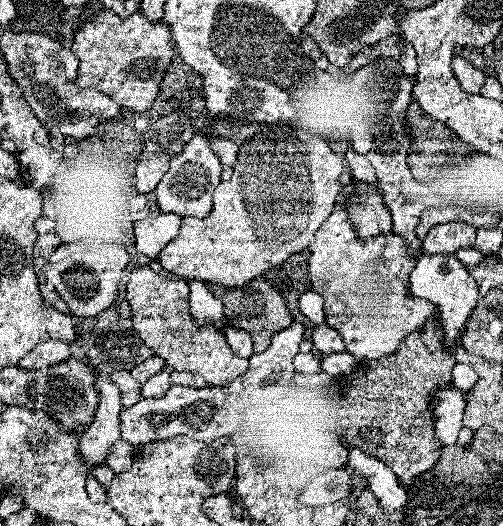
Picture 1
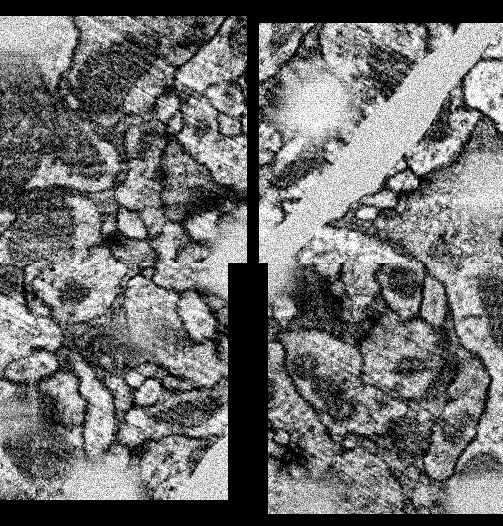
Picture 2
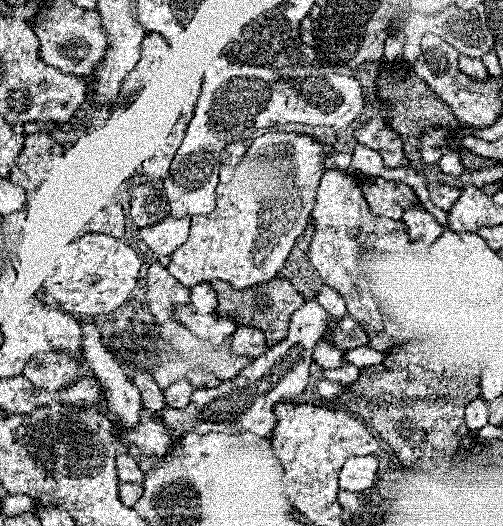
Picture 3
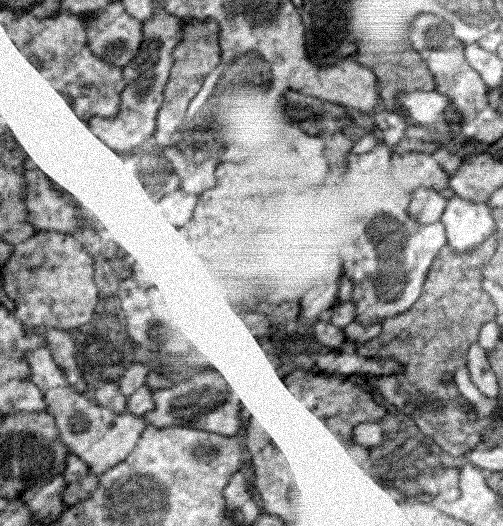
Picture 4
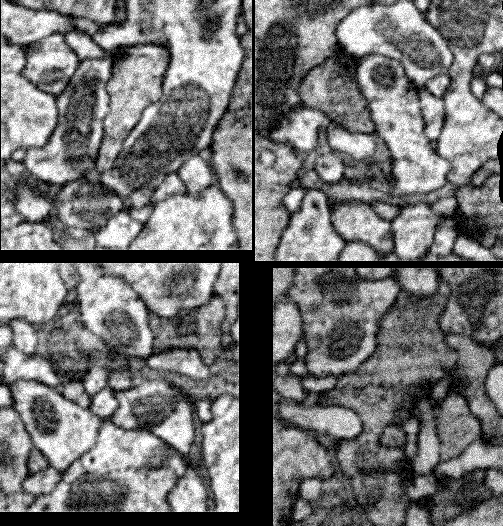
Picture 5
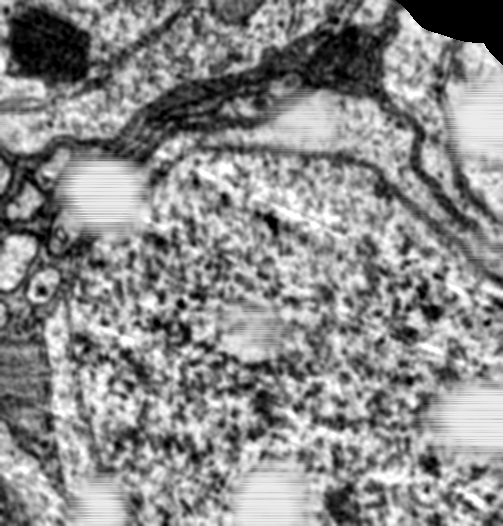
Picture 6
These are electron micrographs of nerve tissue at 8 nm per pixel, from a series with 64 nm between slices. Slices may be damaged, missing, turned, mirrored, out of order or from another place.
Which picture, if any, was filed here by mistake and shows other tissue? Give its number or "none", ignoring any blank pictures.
6

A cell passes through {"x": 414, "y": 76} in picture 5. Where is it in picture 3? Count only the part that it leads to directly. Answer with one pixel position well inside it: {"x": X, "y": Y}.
{"x": 466, "y": 33}

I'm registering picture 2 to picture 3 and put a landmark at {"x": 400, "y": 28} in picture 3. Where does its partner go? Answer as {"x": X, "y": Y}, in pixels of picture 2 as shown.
{"x": 168, "y": 96}

